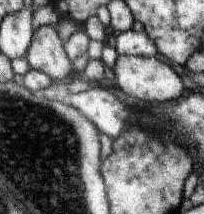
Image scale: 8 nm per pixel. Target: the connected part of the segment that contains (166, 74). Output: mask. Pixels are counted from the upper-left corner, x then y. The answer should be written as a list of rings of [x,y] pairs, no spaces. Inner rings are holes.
[[[119,55],[113,67],[118,87],[147,104],[174,102],[182,95],[184,85],[168,63],[156,56]]]

